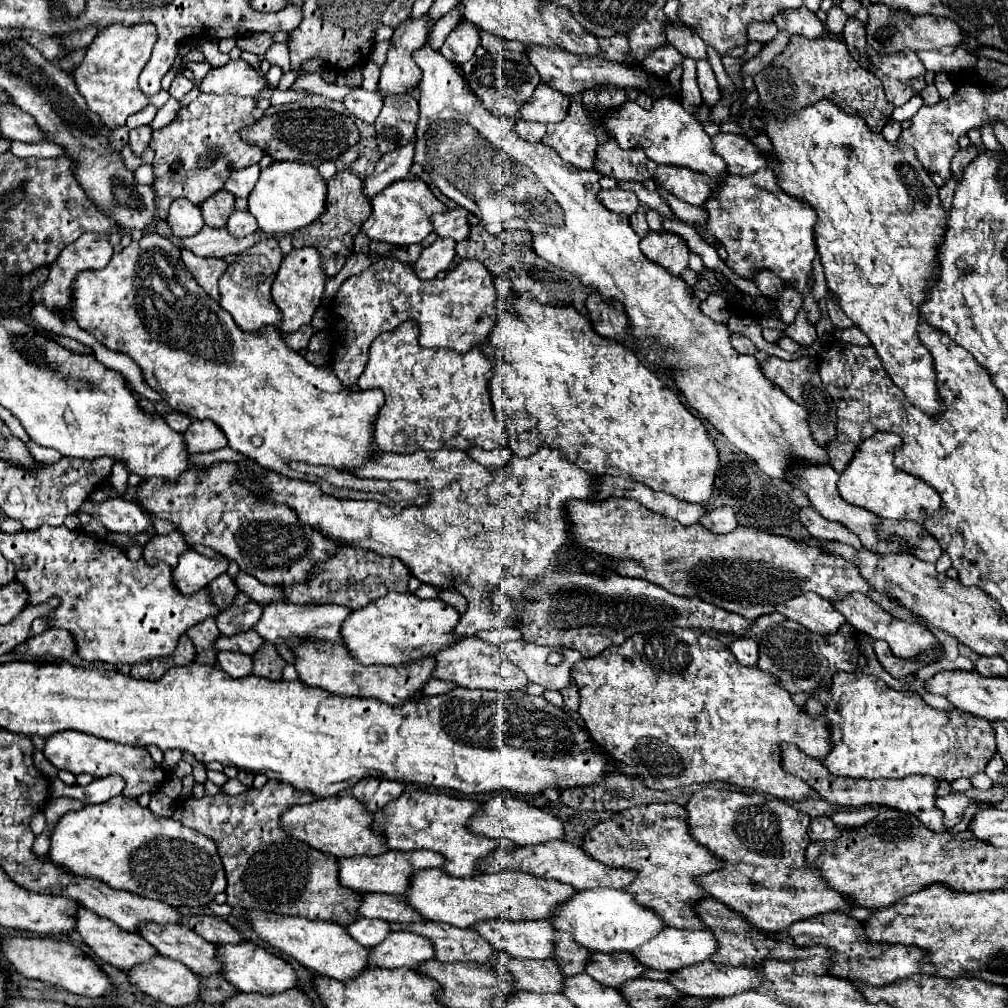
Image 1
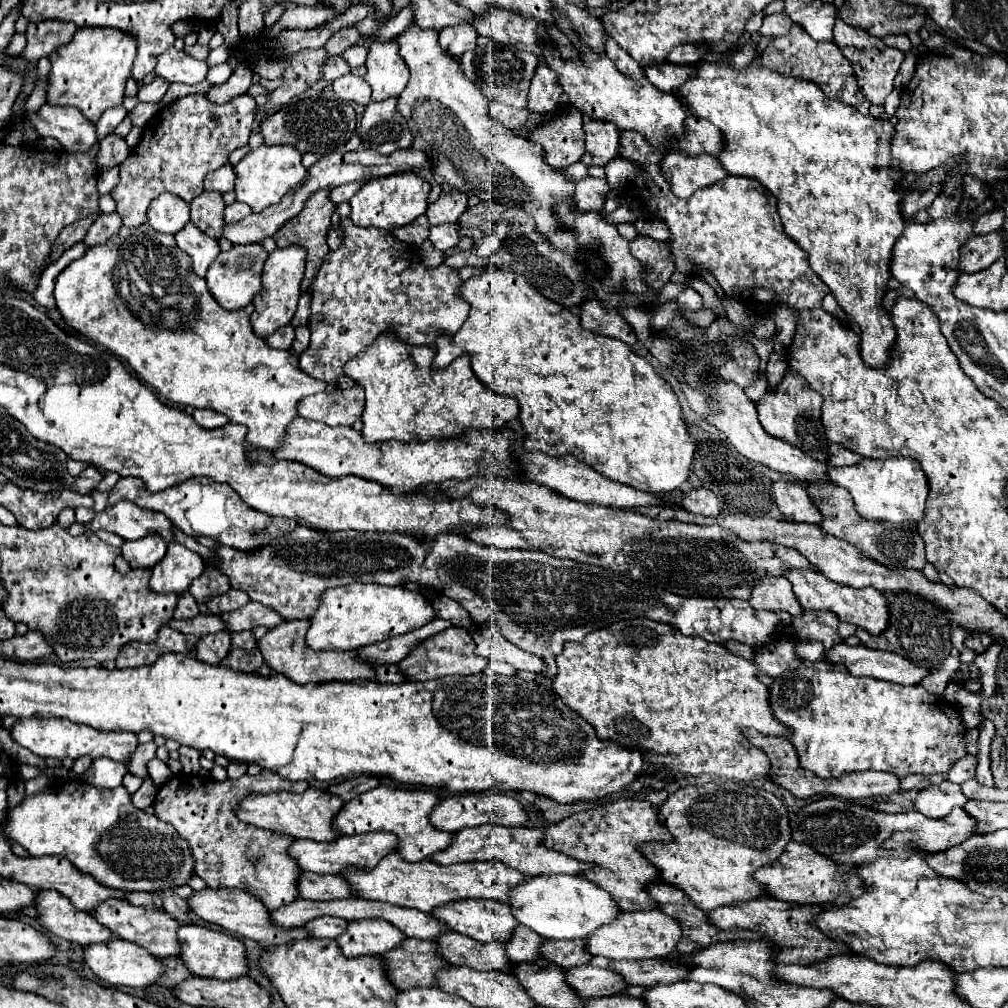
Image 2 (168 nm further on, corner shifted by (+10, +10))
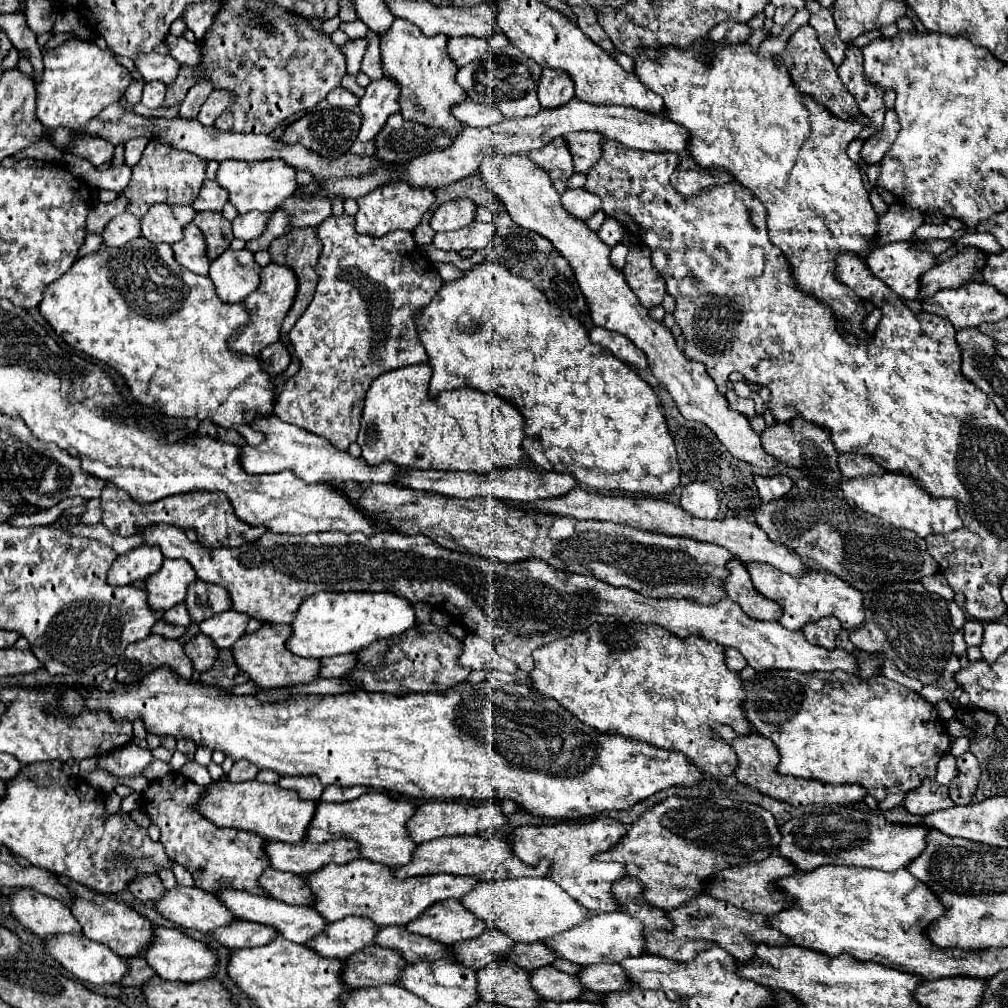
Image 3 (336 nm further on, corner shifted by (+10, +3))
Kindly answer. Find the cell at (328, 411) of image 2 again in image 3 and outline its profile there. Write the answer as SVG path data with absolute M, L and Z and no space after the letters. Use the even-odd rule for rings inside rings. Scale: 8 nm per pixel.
M342 213L340 217L332 215L316 225L316 237L322 243L316 265L318 287L312 303L288 335L300 359L300 371L286 381L274 403L274 415L346 451L348 445L356 441L364 397L372 379L398 367L426 363L426 351L416 339L414 315L434 299L444 281L434 265L424 255L416 253L416 241L408 231L390 231L384 237L358 235L354 231L354 217Z

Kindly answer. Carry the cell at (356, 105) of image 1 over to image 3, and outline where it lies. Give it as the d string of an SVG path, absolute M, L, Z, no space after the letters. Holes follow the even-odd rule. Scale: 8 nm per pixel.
M336 87L332 89L328 95L326 95L326 101L332 105L332 107L340 107L340 109L350 109L354 105L358 105L358 97L354 93L350 93L348 89L344 87Z

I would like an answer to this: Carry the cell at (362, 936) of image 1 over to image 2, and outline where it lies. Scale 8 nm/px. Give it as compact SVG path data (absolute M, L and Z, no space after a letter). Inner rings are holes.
M322 916L322 918L316 918L314 922L308 922L306 928L314 938L338 938L342 932L346 932L348 920L334 918L334 916Z

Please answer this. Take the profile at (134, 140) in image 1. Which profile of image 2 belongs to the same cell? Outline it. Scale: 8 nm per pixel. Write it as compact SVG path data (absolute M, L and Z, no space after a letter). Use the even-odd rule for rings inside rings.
M108 134L102 142L100 142L100 154L96 158L100 168L112 168L116 164L122 164L130 154L130 148L126 144L126 140L118 134Z

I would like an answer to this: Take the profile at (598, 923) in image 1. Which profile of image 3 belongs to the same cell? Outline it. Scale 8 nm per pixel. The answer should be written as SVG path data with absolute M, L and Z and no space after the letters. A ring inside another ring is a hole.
M520 877L520 879L498 879L498 881L482 881L472 891L468 891L462 899L462 905L474 913L478 919L482 919L490 929L496 927L502 933L506 933L516 943L534 943L544 941L546 937L552 937L554 933L562 933L570 929L570 925L578 925L578 921L584 921L588 917L586 907L574 903L570 895L562 891L560 885L554 885L550 879L532 879L532 877Z

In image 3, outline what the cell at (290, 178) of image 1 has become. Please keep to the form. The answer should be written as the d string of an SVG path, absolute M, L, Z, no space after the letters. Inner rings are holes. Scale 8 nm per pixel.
M222 161L216 183L228 191L228 201L236 207L238 213L248 213L248 211L262 211L262 213L272 213L280 207L280 203L294 195L298 191L296 185L296 169L290 169L282 161Z

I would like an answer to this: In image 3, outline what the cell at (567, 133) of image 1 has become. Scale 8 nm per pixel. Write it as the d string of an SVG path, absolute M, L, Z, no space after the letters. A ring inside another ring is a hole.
M562 137L552 139L548 145L544 145L542 149L536 149L534 153L528 153L528 155L542 169L546 169L546 173L550 175L552 181L556 181L556 179L566 181L574 173L572 157L570 157L570 151L566 149L566 141Z

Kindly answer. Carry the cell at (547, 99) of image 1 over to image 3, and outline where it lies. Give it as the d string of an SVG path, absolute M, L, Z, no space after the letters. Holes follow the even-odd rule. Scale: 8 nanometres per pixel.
M542 69L540 85L538 85L538 99L544 109L554 109L564 105L574 97L574 81L566 71L558 69Z

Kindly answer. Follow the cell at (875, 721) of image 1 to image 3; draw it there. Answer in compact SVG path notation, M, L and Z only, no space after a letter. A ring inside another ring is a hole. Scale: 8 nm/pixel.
M770 669L770 671L760 671L756 673L750 681L742 683L744 689L744 701L742 701L742 709L744 709L744 717L748 719L750 727L754 727L760 735L770 737L774 741L774 745L780 751L780 763L776 765L776 773L780 775L794 775L794 777L802 777L802 779L818 779L822 783L830 783L830 785L842 785L842 783L858 783L866 789L868 795L872 795L876 801L882 801L884 797L892 795L892 793L900 793L900 791L912 791L916 787L920 787L924 777L934 777L936 775L936 763L942 759L942 755L948 751L950 747L950 737L944 731L944 725L938 721L938 713L932 705L928 705L916 691L906 689L904 685L898 685L890 679L886 679L884 675L874 675L870 681L860 681L858 677L852 677L850 673L842 673L842 671L830 671L830 673L800 673L800 671L778 671L778 669Z

